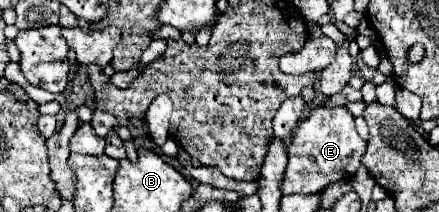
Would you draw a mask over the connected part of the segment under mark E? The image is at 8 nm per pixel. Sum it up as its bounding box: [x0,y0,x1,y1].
[280,107,366,195]

